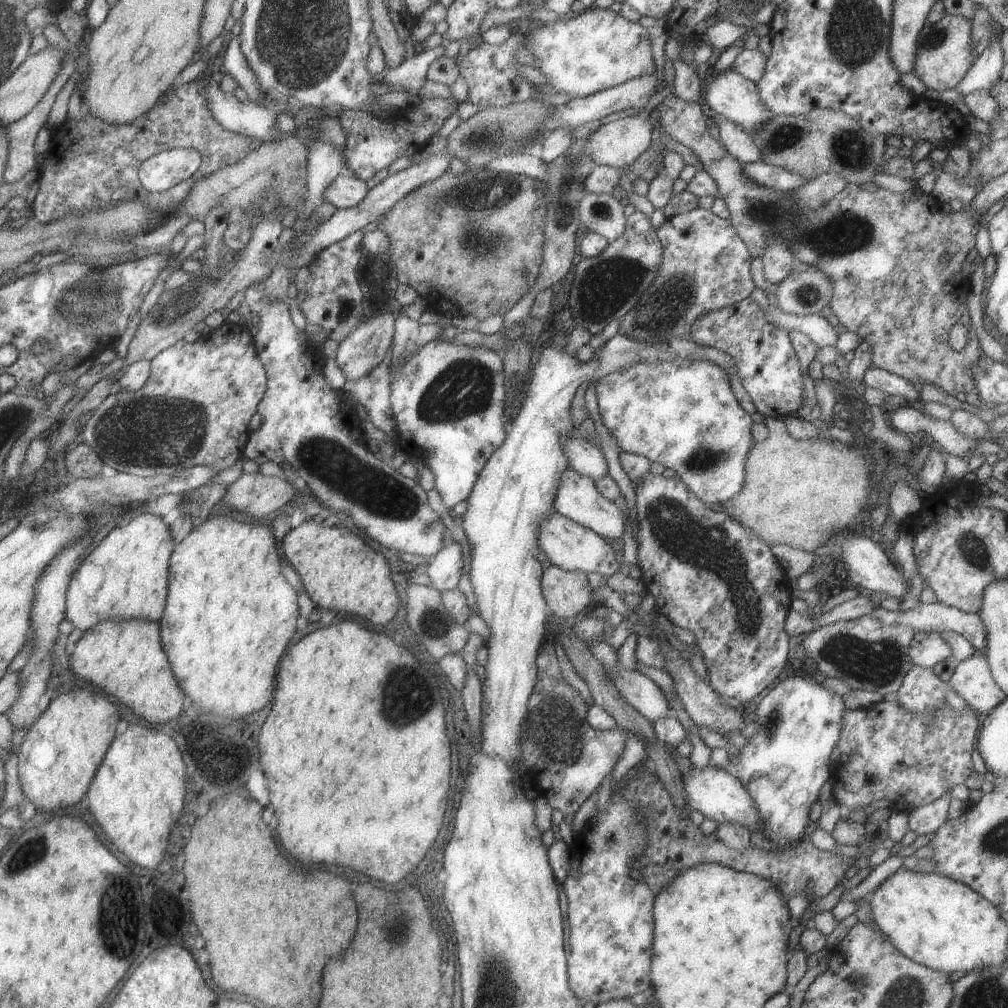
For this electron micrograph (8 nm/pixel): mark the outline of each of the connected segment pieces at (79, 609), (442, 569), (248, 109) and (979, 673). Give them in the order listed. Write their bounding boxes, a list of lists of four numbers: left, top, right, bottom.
[[66,514,176,632],[422,542,463,591],[206,79,283,144],[947,654,1005,717]]

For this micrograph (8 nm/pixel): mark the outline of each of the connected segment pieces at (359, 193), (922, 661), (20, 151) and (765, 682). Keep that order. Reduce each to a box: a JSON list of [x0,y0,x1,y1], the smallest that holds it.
[[323,174,369,210],[907,630,951,669],[4,53,77,184],[633,472,792,702]]

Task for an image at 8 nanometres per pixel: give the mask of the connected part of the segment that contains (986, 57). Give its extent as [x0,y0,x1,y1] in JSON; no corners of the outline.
[954,38,1005,95]

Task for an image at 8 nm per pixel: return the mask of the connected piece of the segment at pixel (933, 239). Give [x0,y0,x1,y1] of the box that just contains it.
[653,94,982,396]

